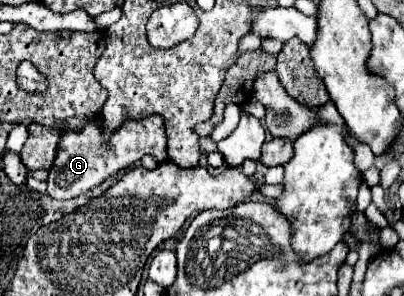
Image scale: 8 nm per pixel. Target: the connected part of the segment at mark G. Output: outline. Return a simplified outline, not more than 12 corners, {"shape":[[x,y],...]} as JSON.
{"shape":[[159,115],[61,131],[51,199],[75,199],[151,155],[167,159]]}

